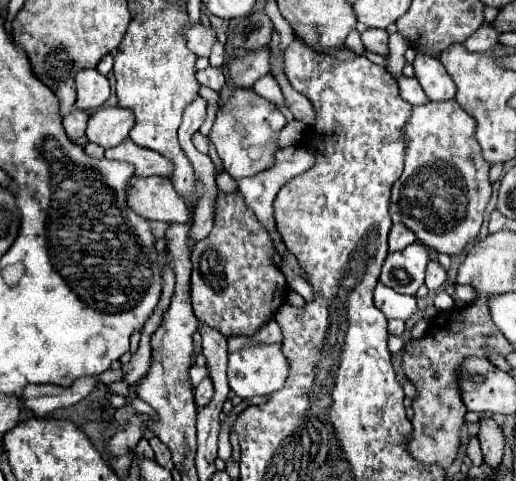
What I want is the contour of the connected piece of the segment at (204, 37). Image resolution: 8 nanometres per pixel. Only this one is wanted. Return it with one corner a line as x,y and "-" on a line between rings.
202,21
190,23
190,29
186,31
186,41
188,41
190,51
194,51
196,55
204,55
204,57
210,55
212,45
214,45
214,37
216,37
214,29
206,27

